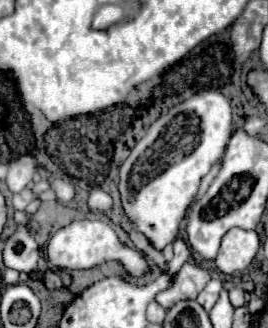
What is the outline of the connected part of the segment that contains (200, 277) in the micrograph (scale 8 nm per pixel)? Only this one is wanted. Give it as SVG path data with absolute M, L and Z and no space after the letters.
M183 264L183 268L177 274L175 284L169 290L163 290L155 296L155 300L165 308L173 308L181 300L195 300L199 292L203 290L203 284L209 280L209 274L203 268Z

